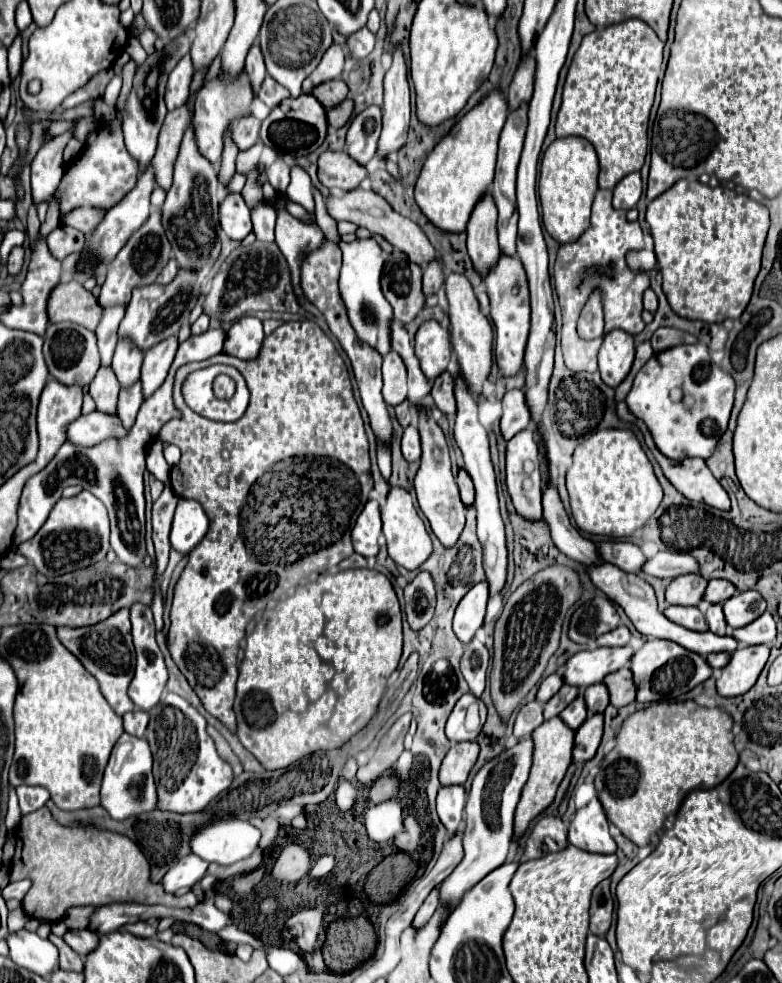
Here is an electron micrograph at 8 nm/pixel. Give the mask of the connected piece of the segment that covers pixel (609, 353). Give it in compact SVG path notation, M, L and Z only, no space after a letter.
M619 329L605 335L599 349L599 373L609 387L617 387L629 373L635 357L635 343L629 333Z

